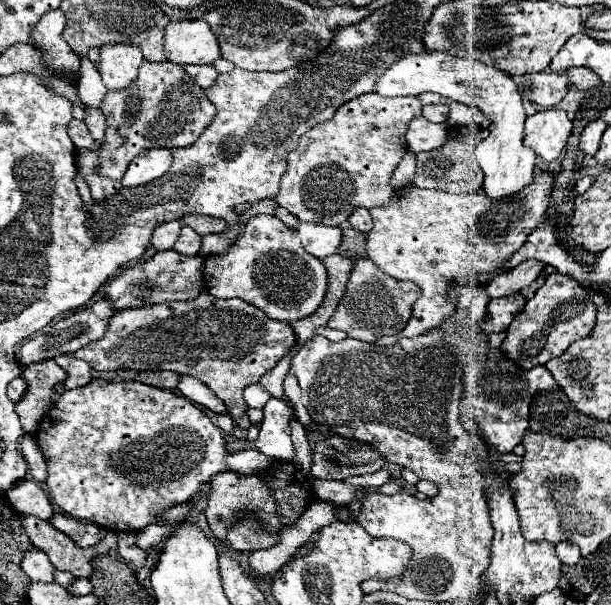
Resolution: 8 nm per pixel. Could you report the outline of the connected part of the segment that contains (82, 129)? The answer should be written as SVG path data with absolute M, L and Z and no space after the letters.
M71 119L69 125L67 125L67 133L69 133L69 137L71 137L71 141L73 141L73 145L77 149L93 147L93 143L95 143L93 137L91 137L91 133L89 133L89 129L87 129L87 125L83 121Z

